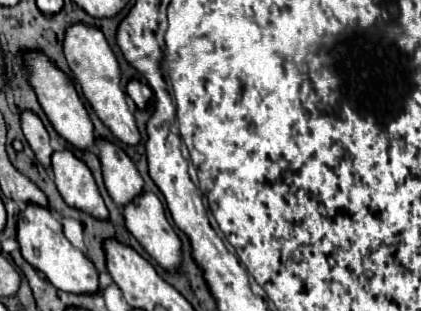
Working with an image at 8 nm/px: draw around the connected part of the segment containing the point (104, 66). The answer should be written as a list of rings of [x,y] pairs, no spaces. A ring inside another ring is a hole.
[[[75,22],[65,30],[65,42],[63,52],[67,58],[67,64],[75,76],[75,80],[81,84],[81,90],[85,98],[89,100],[91,108],[97,112],[97,116],[103,120],[103,124],[125,144],[137,144],[139,132],[135,126],[135,118],[125,102],[125,92],[121,88],[121,72],[117,58],[113,50],[109,48],[103,32],[99,28],[93,28],[83,22]]]

